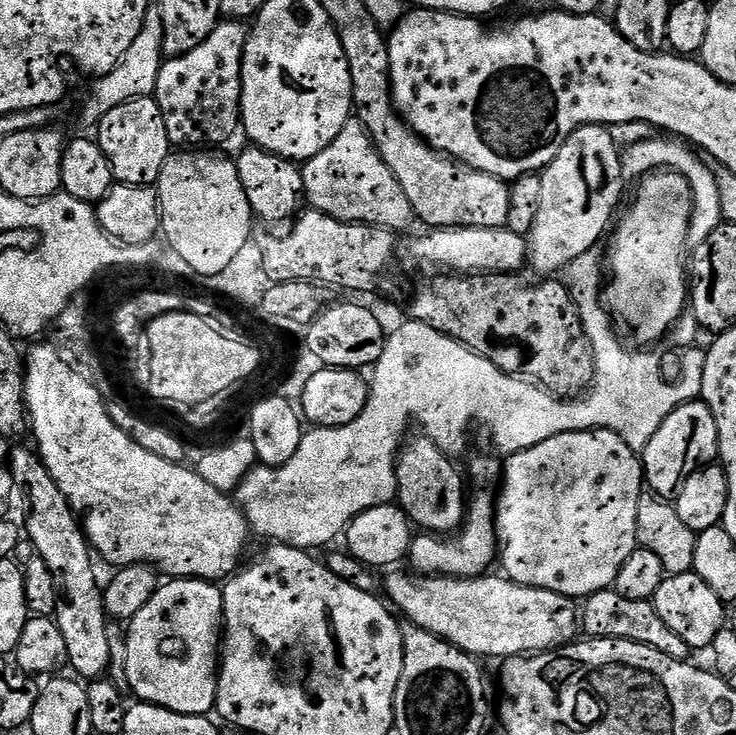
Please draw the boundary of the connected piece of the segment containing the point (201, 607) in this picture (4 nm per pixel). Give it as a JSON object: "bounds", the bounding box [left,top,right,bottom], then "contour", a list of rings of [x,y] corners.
{"bounds":[126,578,224,716],"contour":[[[172,578],[138,610],[126,628],[126,674],[131,695],[178,714],[208,716],[216,707],[216,678],[222,659],[224,594],[215,583]]]}

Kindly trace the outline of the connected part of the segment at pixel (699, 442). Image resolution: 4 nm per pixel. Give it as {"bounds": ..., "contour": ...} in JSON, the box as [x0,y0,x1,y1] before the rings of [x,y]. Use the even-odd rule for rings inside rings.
{"bounds":[642,398,720,497],"contour":[[[697,398],[679,404],[658,426],[658,434],[650,438],[642,453],[644,479],[647,487],[658,496],[675,497],[680,487],[700,468],[707,468],[720,455],[718,422],[703,399]]]}

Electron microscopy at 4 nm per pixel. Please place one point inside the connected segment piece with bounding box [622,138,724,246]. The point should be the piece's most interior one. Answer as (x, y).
(654, 154)

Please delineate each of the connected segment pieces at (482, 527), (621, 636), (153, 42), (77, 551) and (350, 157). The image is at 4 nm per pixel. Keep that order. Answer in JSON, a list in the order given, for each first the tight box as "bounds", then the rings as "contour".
[{"bounds":[410,492,498,578],"contour":[[[488,492],[471,493],[466,504],[466,515],[462,527],[455,534],[441,538],[436,534],[420,534],[413,539],[410,564],[417,573],[439,574],[471,578],[483,576],[488,568],[498,560],[498,541],[496,539],[496,501],[497,497]]]},{"bounds":[586,590,693,661],"contour":[[[615,590],[596,592],[587,597],[588,612],[586,608],[586,632],[592,638],[601,640],[633,640],[635,644],[645,644],[662,654],[675,660],[687,661],[693,655],[693,648],[686,646],[662,618],[658,618],[658,610],[651,600],[631,600],[622,598]]]},{"bounds":[84,7,165,122],"contour":[[[149,7],[146,18],[142,22],[142,30],[138,30],[138,38],[126,50],[124,59],[120,61],[113,72],[99,77],[92,88],[92,97],[84,104],[84,116],[92,122],[98,122],[114,106],[122,106],[131,100],[137,100],[143,96],[152,96],[158,86],[158,74],[165,62],[164,31],[162,30],[162,14],[159,7]]]},{"bounds":[6,447,112,682],"contour":[[[31,447],[28,448],[14,449],[12,457],[7,457],[6,463],[17,484],[24,489],[28,511],[27,539],[36,547],[39,560],[50,566],[56,579],[58,599],[54,621],[66,642],[67,663],[77,672],[73,672],[77,677],[91,682],[101,679],[112,666],[110,642],[106,639],[110,617],[104,608],[102,580],[96,577],[96,568],[92,565],[94,552],[76,509],[72,507],[66,494],[58,490],[58,482],[50,478],[50,470],[46,470],[43,460]]]},{"bounds":[302,118,413,230],"contour":[[[350,118],[346,126],[342,126],[338,138],[334,138],[334,142],[330,142],[330,146],[322,150],[322,154],[314,154],[314,158],[303,161],[302,171],[307,203],[319,212],[333,216],[336,220],[344,220],[348,224],[373,224],[389,230],[401,230],[400,228],[406,227],[408,223],[413,223],[410,198],[402,194],[402,186],[398,186],[398,178],[394,178],[394,174],[390,174],[390,166],[382,162],[378,150],[368,137],[364,123],[359,118]]]}]

